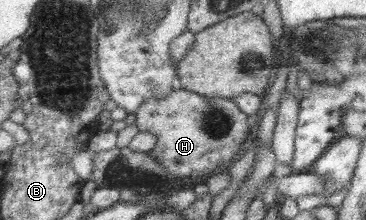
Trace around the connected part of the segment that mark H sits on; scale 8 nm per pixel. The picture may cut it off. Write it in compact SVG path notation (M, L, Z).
M178 86L165 97L143 102L134 115L137 132L151 132L155 136L155 147L147 154L167 174L181 180L225 169L244 150L243 141L249 132L247 115L233 100L197 95Z

